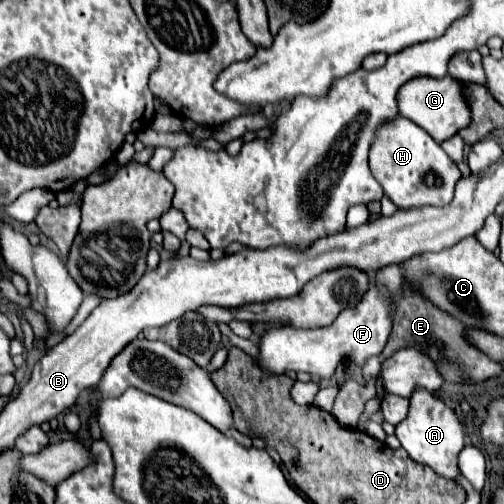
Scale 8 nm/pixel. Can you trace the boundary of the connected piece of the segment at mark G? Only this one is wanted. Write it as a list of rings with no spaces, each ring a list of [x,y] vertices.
[[[418,77],[408,81],[400,87],[400,93],[396,95],[400,115],[414,121],[418,127],[422,127],[436,143],[442,143],[456,135],[460,129],[464,129],[470,123],[470,109],[464,99],[462,83],[444,77],[444,79],[430,79],[430,77]]]

